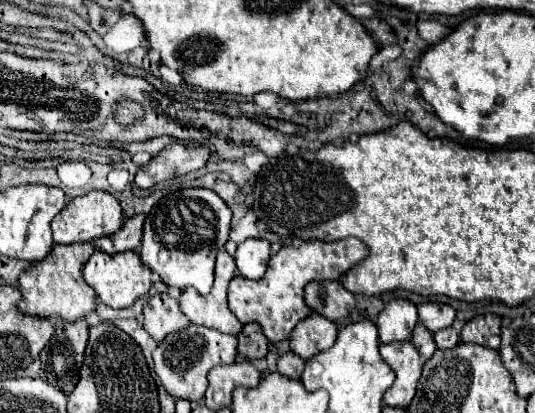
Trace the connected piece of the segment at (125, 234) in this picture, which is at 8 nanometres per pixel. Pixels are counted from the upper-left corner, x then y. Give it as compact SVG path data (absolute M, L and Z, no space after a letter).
M133 215L123 221L123 227L115 235L95 239L93 245L105 253L137 251L141 243L141 235L143 235L143 221L145 221L145 215Z

